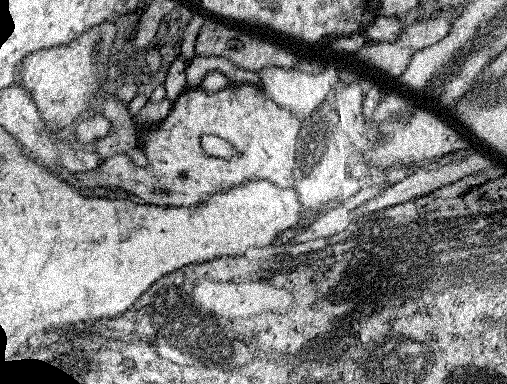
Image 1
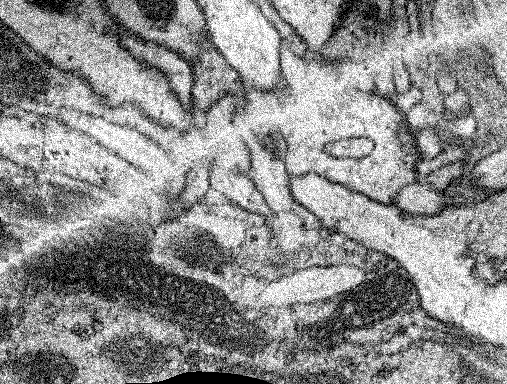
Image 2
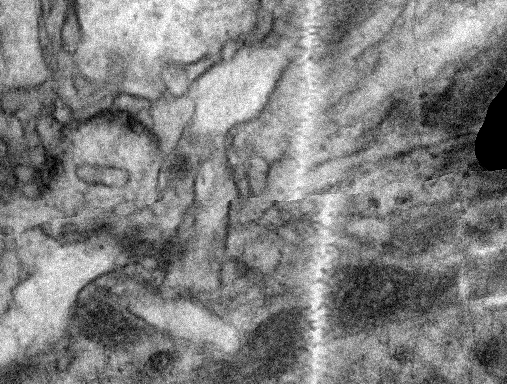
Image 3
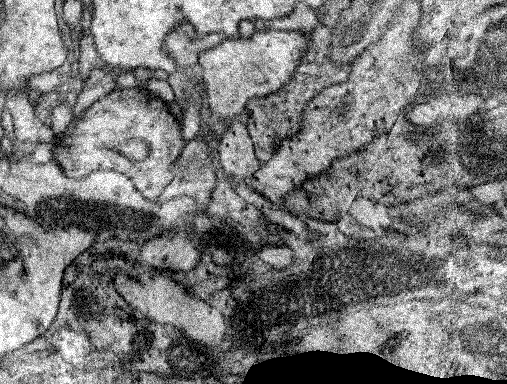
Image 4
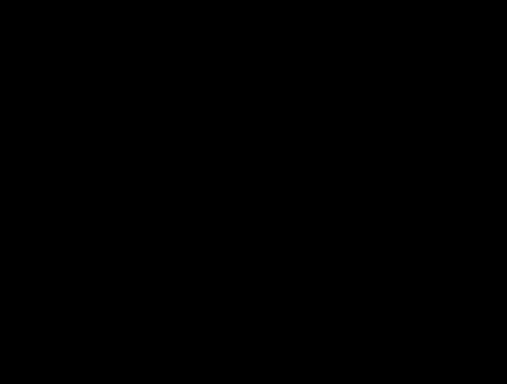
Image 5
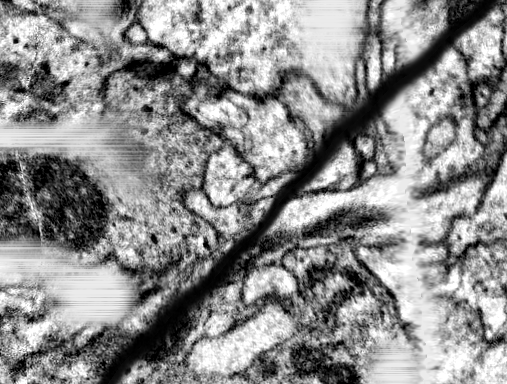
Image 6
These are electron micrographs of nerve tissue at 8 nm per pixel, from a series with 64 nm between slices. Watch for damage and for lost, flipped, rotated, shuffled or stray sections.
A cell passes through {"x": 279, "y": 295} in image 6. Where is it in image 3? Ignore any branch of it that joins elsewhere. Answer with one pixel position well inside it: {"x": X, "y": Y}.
{"x": 208, "y": 219}

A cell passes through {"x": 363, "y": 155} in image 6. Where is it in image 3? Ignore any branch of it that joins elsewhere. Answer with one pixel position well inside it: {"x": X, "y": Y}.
{"x": 50, "y": 131}

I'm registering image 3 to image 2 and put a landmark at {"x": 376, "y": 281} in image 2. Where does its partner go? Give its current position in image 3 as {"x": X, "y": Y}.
{"x": 106, "y": 304}

